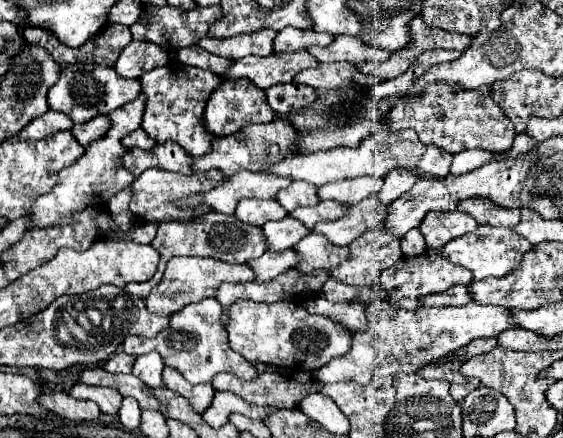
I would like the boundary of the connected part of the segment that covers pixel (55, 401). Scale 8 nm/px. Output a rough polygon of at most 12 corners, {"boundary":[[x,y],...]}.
{"boundary":[[66,393],[40,395],[40,405],[70,421],[102,415],[94,401]]}

